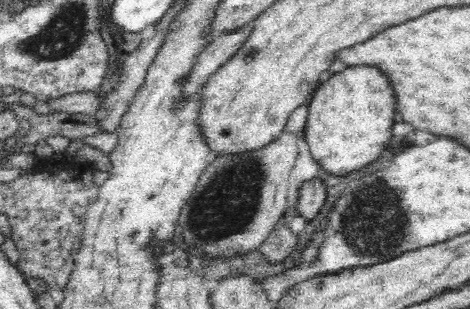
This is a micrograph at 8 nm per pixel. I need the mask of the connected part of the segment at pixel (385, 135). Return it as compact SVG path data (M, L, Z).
M349 65L341 72L327 75L313 93L304 128L305 141L312 158L321 168L336 176L348 175L352 170L362 169L378 160L392 140L396 104L398 100L390 78L376 66Z

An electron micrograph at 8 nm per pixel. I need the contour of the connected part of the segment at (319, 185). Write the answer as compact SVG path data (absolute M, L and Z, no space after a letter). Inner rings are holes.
M314 177L305 181L299 190L299 199L297 200L297 211L299 215L311 222L322 210L322 206L328 202L328 191L330 185L324 184L324 180Z

